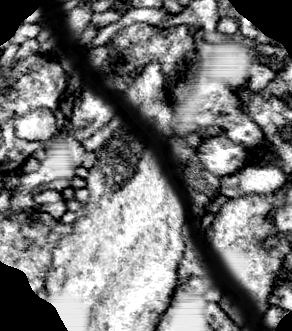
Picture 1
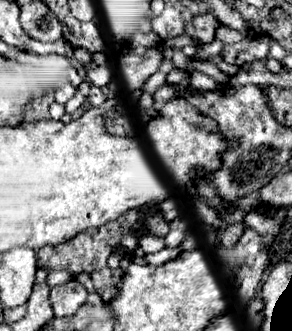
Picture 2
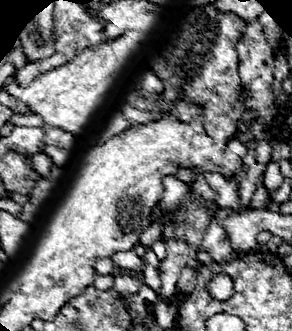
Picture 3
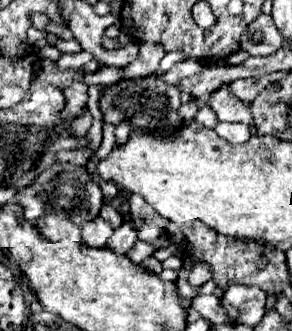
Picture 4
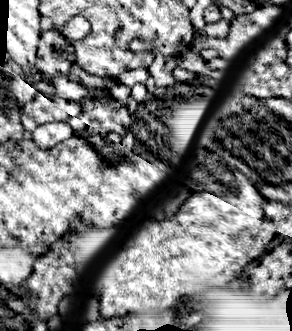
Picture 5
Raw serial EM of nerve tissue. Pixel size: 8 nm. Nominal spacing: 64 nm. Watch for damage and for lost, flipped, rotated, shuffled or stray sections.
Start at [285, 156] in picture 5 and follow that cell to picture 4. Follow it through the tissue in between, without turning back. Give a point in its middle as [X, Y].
[5, 147]

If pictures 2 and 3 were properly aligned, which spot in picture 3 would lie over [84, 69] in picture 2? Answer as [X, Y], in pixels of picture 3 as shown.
[162, 289]

